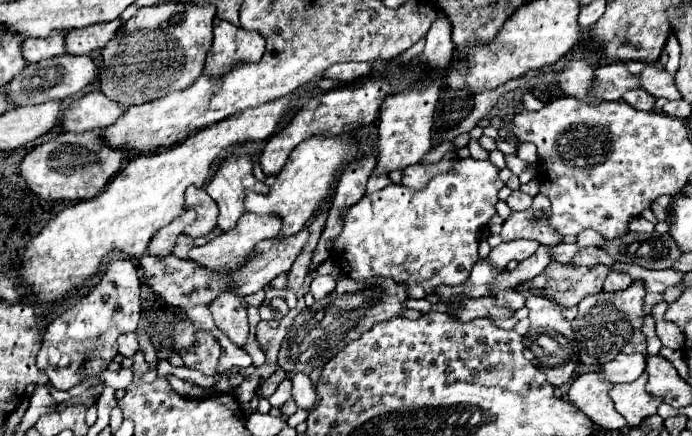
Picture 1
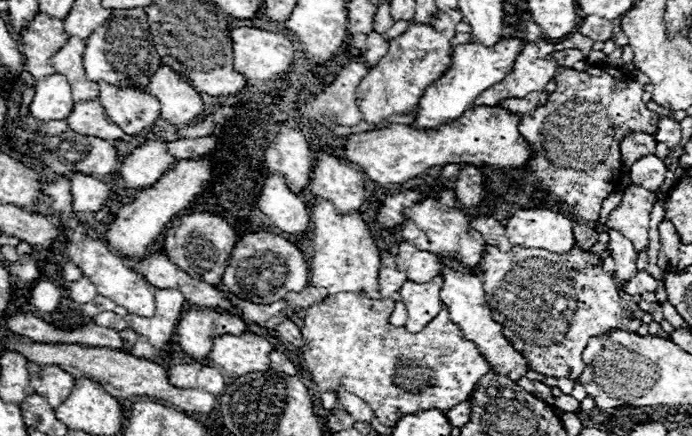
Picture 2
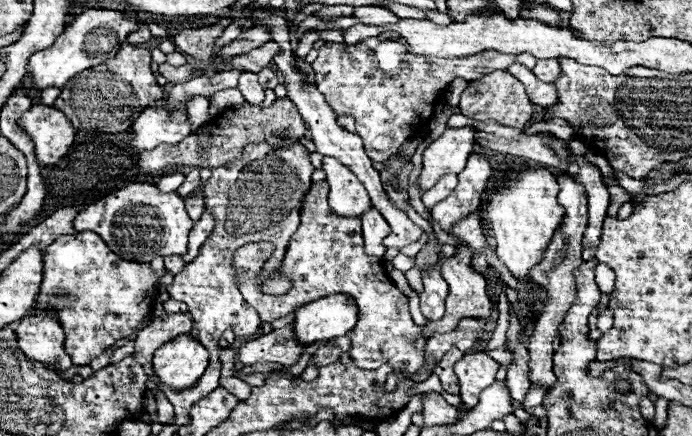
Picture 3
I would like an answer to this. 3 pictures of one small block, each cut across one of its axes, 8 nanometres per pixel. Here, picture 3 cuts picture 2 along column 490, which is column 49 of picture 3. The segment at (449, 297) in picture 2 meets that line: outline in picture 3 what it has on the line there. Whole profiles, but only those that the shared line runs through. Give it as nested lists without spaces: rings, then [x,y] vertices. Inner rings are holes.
[[[26,316],[16,328],[18,348],[28,360],[42,362],[46,368],[54,366],[54,372],[64,372],[72,366],[64,350],[64,332],[60,322],[54,316]]]

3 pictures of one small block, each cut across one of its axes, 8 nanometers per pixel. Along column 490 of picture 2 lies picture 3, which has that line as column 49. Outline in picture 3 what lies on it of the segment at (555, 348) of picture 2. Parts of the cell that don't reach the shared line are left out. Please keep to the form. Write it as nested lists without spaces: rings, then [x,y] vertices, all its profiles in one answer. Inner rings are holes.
[[[78,232],[72,236],[60,236],[54,244],[50,244],[44,250],[42,262],[44,262],[42,286],[40,286],[40,292],[38,292],[32,312],[40,314],[48,308],[62,312],[56,318],[66,334],[66,352],[70,354],[70,358],[76,366],[88,366],[96,356],[100,356],[104,352],[104,348],[112,346],[114,342],[118,342],[138,330],[140,320],[150,316],[152,306],[154,306],[154,304],[146,304],[148,292],[158,292],[158,282],[164,276],[164,270],[152,270],[150,264],[128,262],[128,260],[116,256],[102,242],[102,238],[92,232]]]

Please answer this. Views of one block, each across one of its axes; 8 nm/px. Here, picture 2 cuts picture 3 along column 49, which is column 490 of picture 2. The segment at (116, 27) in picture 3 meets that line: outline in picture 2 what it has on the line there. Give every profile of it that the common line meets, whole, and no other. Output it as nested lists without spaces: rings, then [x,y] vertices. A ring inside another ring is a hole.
[[[514,36],[500,40],[496,46],[490,46],[490,48],[486,48],[478,42],[454,46],[452,68],[446,70],[446,74],[442,78],[438,78],[438,82],[432,82],[426,88],[426,94],[422,94],[422,98],[418,102],[414,126],[418,130],[434,130],[438,126],[444,126],[444,124],[460,118],[472,106],[474,98],[478,98],[484,90],[488,90],[490,86],[500,82],[512,70],[512,64],[514,64],[516,56],[520,54],[520,50],[522,50],[522,40],[514,38]]]

